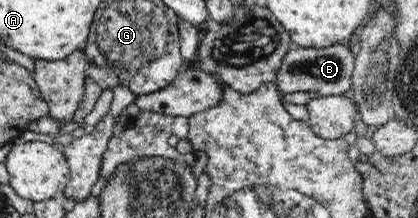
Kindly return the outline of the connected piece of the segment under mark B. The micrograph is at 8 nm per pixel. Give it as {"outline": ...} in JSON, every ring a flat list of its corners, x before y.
{"outline":[[337,43,323,49,292,46,276,69,276,81,282,97,298,91,315,91,323,97,350,94,354,59,348,44]]}

